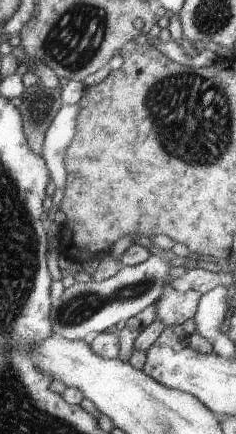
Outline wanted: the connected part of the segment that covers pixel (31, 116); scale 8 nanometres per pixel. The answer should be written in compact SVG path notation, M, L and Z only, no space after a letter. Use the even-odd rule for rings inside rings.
M39 85L28 89L20 97L22 103L17 109L21 112L25 125L26 141L40 155L46 129L60 109L58 91Z

